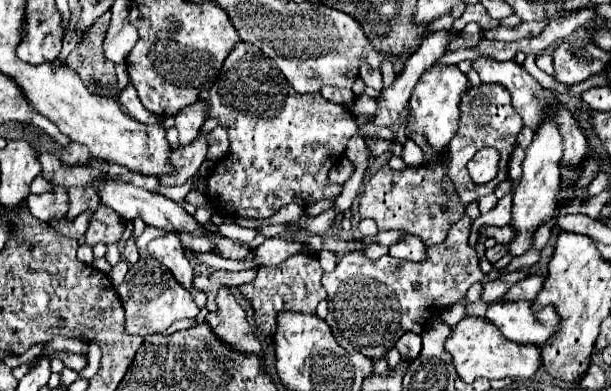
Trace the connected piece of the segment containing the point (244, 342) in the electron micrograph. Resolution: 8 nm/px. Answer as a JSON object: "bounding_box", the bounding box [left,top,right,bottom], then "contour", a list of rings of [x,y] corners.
{"bounding_box":[206,286,262,354],"contour":[[[222,286],[216,296],[218,310],[206,316],[206,322],[226,344],[248,354],[262,354],[262,344],[248,322],[248,312],[232,296],[228,286]]]}

